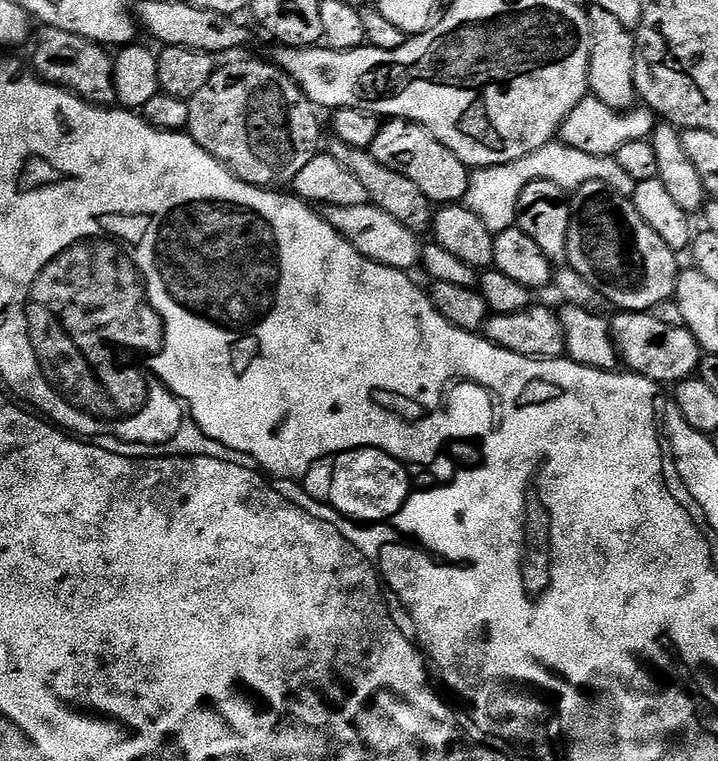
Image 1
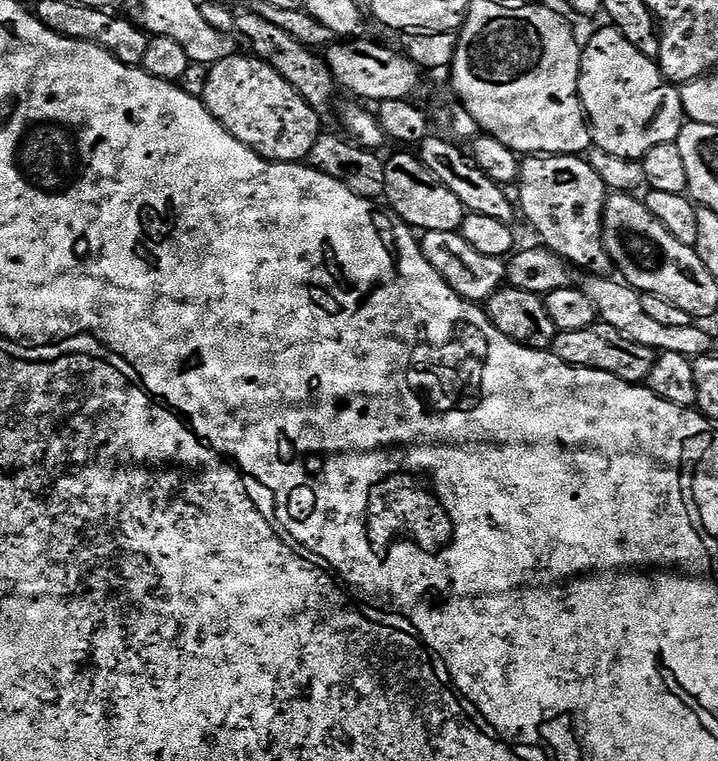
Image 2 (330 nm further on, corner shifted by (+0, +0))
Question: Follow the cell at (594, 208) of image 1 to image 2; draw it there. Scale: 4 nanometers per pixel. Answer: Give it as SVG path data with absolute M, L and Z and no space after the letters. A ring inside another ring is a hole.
M529 155L520 162L519 188L519 211L520 208L524 211L524 216L532 223L533 230L540 235L539 243L543 247L563 258L573 269L585 268L585 273L593 276L611 277L613 275L614 265L610 254L606 254L606 246L602 238L604 203L608 201L610 189L602 182L602 178L598 178L596 171L588 165L587 159L580 156Z

